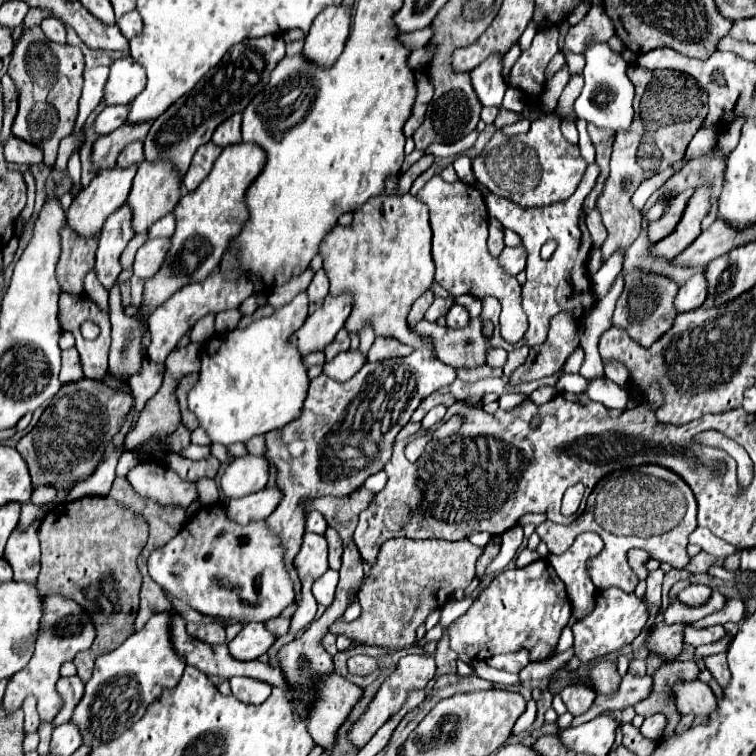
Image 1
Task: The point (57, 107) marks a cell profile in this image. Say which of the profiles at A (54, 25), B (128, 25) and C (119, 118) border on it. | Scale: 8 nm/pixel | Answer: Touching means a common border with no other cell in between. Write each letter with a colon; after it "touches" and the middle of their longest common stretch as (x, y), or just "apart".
A: touches (48, 38)
B: apart
C: apart

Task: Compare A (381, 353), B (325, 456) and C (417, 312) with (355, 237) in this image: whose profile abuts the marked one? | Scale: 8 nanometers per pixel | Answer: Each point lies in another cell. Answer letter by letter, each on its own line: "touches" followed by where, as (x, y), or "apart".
A: touches (397, 339)
B: touches (424, 348)
C: touches (412, 305)

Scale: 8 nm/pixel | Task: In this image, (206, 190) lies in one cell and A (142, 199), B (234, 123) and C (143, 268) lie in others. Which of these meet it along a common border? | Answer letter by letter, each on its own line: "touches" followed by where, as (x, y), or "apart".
A: touches (177, 202)
B: touches (231, 144)
C: touches (164, 261)

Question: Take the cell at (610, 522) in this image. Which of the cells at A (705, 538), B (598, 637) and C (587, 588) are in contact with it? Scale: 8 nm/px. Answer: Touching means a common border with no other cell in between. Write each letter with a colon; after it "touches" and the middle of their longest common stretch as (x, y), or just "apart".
A: touches (689, 535)
B: touches (618, 588)
C: touches (588, 560)

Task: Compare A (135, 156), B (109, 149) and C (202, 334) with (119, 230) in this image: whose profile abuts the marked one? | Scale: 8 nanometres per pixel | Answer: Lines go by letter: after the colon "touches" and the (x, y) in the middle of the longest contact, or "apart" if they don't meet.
A: apart
B: apart
C: apart

